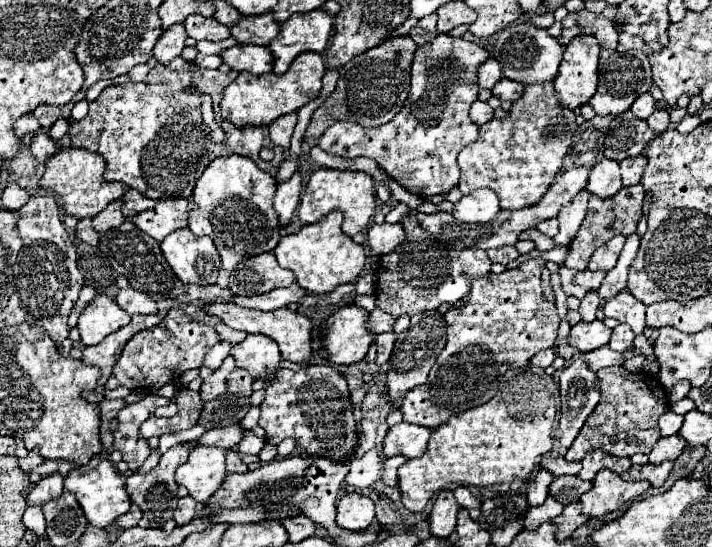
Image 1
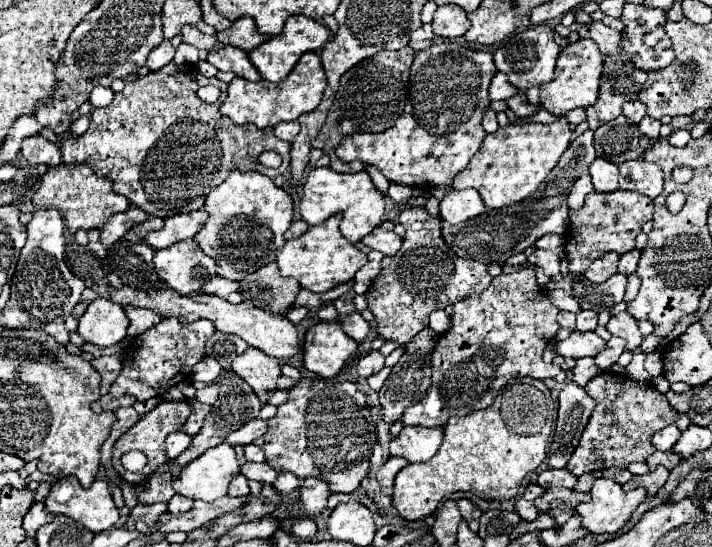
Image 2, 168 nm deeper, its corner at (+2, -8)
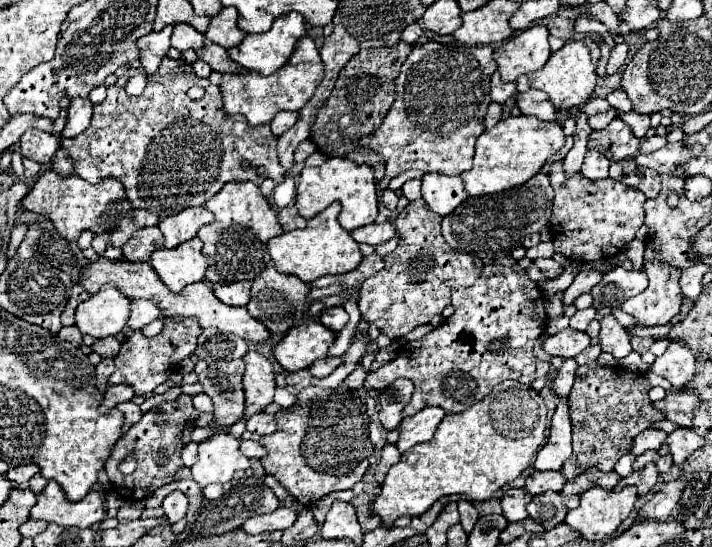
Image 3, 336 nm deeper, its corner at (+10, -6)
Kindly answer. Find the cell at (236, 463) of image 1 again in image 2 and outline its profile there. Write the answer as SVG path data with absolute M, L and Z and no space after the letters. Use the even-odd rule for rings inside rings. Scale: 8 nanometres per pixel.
M238 473L238 475L232 479L232 483L230 483L228 495L232 495L232 497L238 497L238 495L248 495L248 493L250 493L248 479L246 479L242 473Z

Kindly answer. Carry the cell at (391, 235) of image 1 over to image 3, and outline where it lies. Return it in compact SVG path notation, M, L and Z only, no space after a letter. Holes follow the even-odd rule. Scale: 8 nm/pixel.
M372 223L372 225L364 225L358 227L350 233L354 237L354 241L358 243L370 243L370 245L382 245L386 241L390 241L396 235L396 229L392 223Z

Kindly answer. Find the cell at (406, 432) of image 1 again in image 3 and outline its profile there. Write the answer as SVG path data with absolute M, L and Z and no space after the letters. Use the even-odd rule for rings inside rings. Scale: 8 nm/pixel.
M424 407L420 413L412 417L404 417L400 423L400 439L396 447L404 453L418 443L430 441L444 415L446 411L442 411L442 407Z

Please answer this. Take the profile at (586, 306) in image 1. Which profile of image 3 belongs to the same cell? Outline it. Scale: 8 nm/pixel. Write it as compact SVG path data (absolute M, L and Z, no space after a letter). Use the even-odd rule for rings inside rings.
M588 307L588 309L584 309L584 311L576 311L576 313L570 317L570 327L572 327L574 331L586 331L586 327L588 327L588 323L594 319L594 315L596 315L596 309L594 309L594 307Z

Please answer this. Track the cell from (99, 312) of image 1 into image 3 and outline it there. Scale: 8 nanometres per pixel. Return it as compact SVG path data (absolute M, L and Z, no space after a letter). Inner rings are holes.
M102 287L76 309L76 327L96 339L116 335L128 321L130 299L114 287Z

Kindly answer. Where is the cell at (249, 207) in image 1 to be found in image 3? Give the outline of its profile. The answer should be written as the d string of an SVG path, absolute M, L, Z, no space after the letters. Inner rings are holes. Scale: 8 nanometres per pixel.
M228 183L224 191L208 199L206 209L214 213L214 223L198 231L198 239L204 243L202 255L208 261L206 277L208 283L234 283L234 281L252 281L268 263L268 239L278 237L282 227L278 225L276 211L270 207L270 201L262 197L260 187L254 183Z

